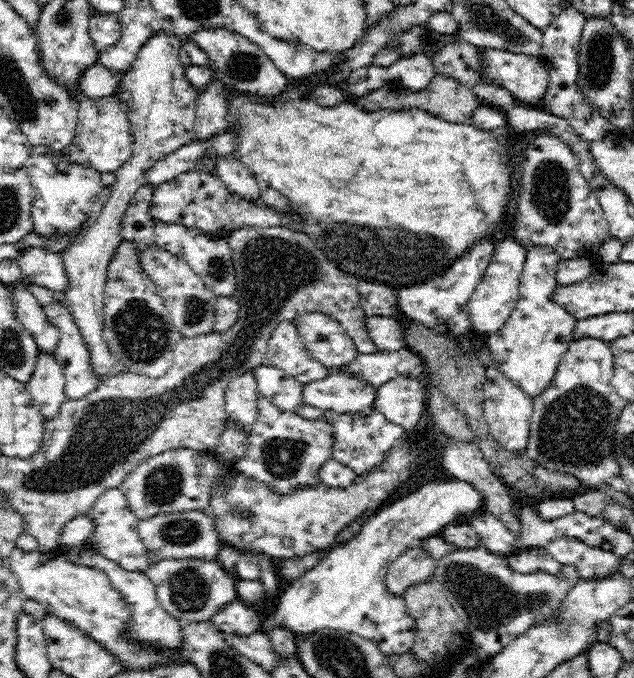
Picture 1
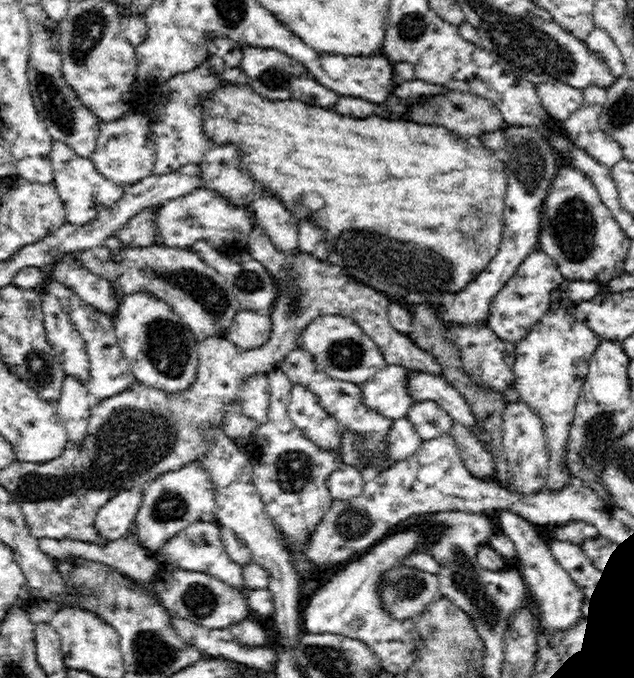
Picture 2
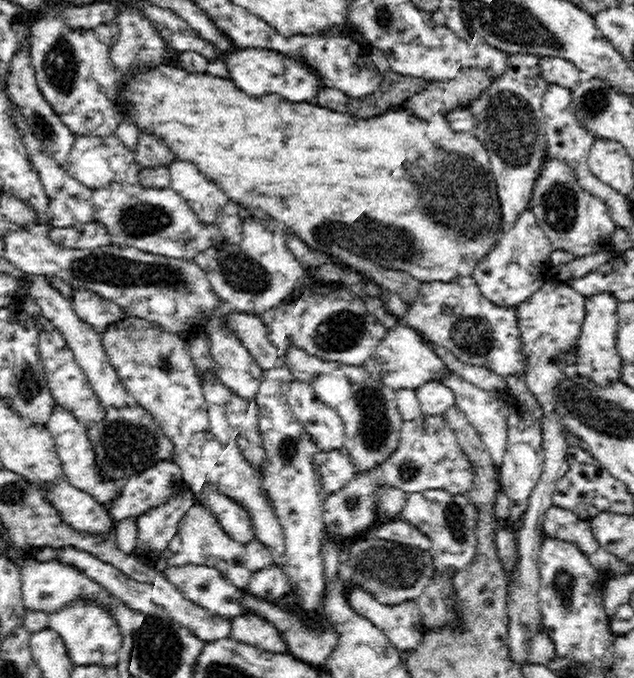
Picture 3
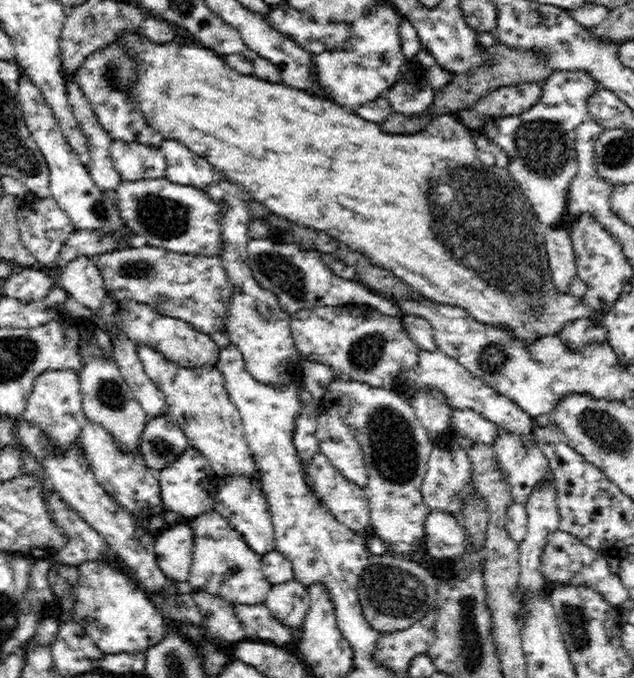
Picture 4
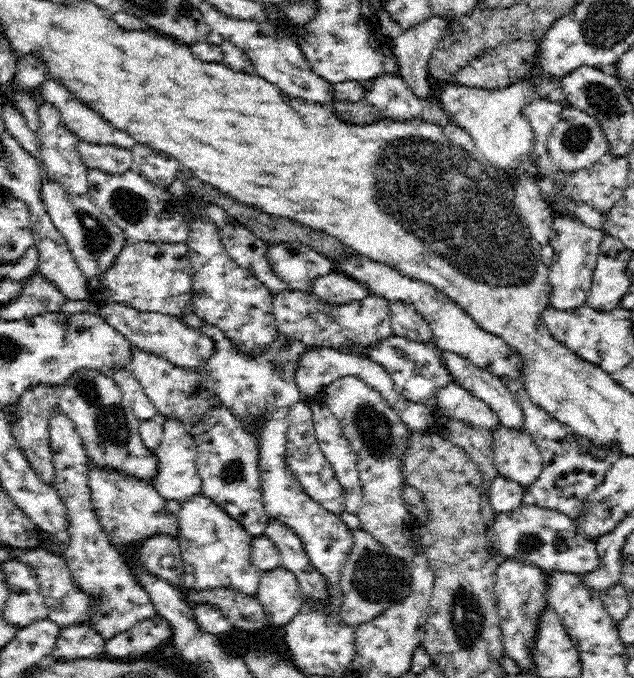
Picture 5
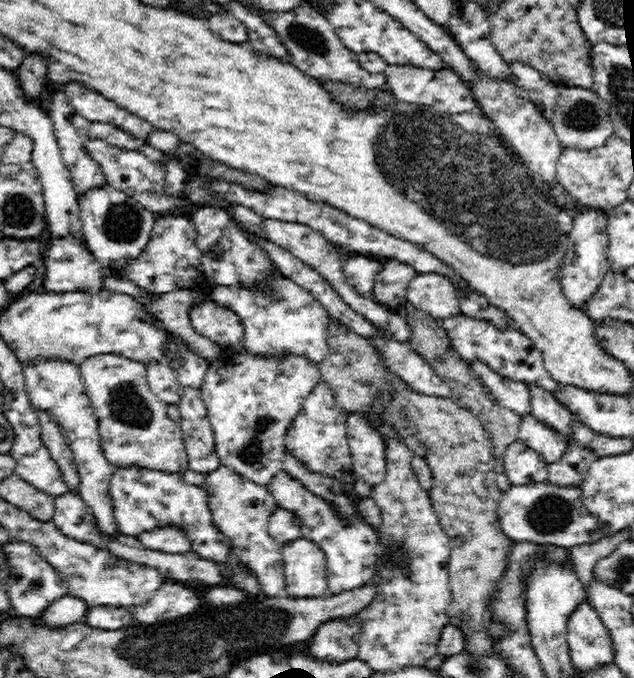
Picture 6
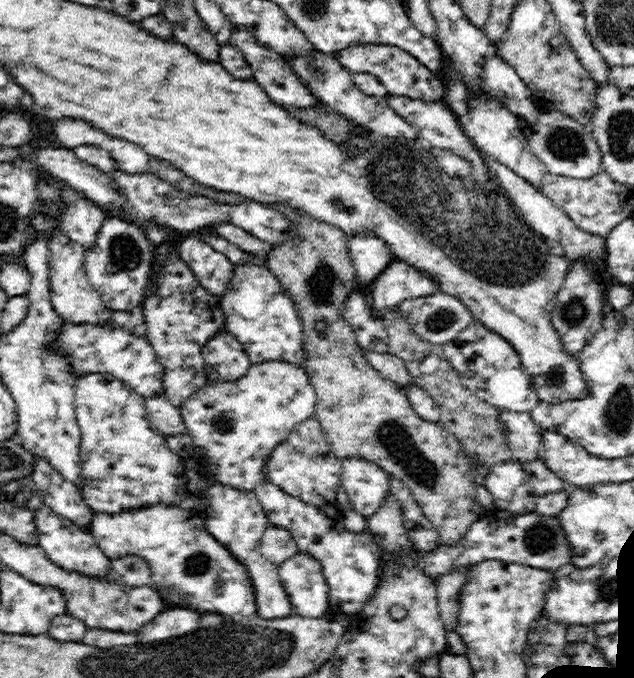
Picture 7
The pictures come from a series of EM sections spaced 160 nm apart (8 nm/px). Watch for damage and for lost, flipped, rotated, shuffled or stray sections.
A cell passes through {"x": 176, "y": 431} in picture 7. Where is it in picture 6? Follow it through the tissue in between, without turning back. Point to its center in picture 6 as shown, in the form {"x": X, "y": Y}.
{"x": 162, "y": 380}

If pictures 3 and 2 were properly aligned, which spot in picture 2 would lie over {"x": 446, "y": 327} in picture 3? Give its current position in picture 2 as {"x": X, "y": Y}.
{"x": 459, "y": 351}

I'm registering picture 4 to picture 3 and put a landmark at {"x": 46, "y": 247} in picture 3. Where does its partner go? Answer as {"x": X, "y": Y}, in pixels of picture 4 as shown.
{"x": 79, "y": 243}

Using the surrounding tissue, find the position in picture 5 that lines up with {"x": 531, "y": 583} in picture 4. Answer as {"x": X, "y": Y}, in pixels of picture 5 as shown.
{"x": 516, "y": 560}

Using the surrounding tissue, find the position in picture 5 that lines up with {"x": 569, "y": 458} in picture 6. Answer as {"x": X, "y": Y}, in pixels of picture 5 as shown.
{"x": 555, "y": 484}

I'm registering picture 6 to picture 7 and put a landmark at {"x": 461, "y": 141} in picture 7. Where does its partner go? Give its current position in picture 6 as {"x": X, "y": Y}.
{"x": 473, "y": 116}

